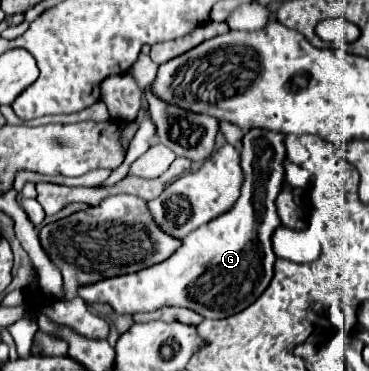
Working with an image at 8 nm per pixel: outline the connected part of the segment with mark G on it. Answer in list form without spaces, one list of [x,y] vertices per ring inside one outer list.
[[[258,128],[248,130],[242,138],[242,170],[246,176],[242,194],[240,194],[238,202],[226,214],[222,214],[222,216],[214,218],[212,222],[190,232],[184,238],[182,246],[170,258],[166,258],[162,264],[154,264],[150,268],[144,268],[142,272],[106,278],[96,284],[84,286],[78,290],[78,296],[86,304],[94,304],[94,302],[110,304],[114,308],[114,312],[118,312],[118,314],[154,312],[162,306],[186,306],[204,318],[226,318],[226,316],[232,316],[232,314],[244,310],[246,306],[250,306],[268,288],[272,274],[274,274],[276,254],[272,252],[270,238],[272,238],[272,232],[280,226],[280,218],[278,218],[274,202],[276,202],[276,196],[282,186],[282,178],[284,178],[282,160],[286,158],[286,150],[284,150],[282,140],[284,140],[284,134],[278,134],[278,132],[258,130]]]

